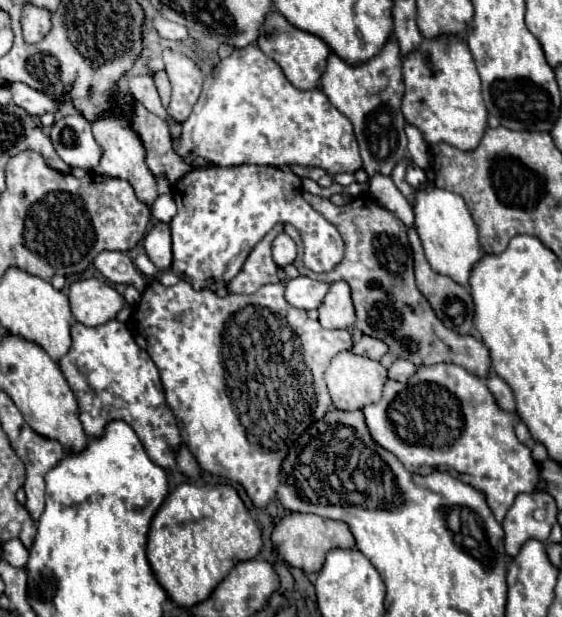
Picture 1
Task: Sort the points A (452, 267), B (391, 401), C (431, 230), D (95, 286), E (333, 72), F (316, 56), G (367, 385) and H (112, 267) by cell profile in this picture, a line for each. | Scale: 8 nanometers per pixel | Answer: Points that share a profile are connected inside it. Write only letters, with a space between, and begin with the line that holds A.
A C
B
D
E
F
G
H

